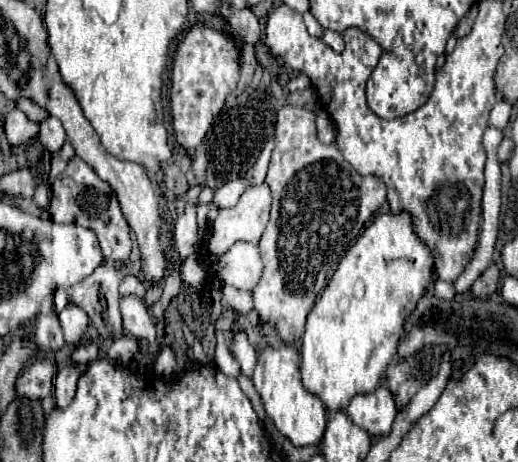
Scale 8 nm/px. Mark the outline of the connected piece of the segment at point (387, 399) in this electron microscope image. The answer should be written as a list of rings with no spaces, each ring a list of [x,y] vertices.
[[[384,382],[378,386],[376,392],[352,398],[344,412],[356,426],[366,430],[370,436],[388,436],[390,426],[398,414],[394,398]]]

